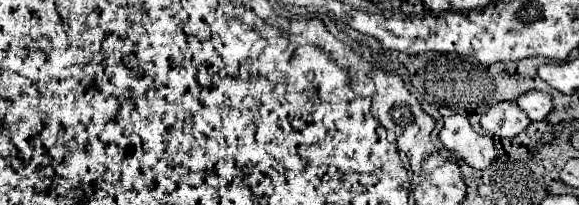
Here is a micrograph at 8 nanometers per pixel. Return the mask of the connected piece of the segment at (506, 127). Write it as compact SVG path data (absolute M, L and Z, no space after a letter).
M497 102L481 116L481 128L499 134L499 136L515 136L525 130L531 120L515 102Z

